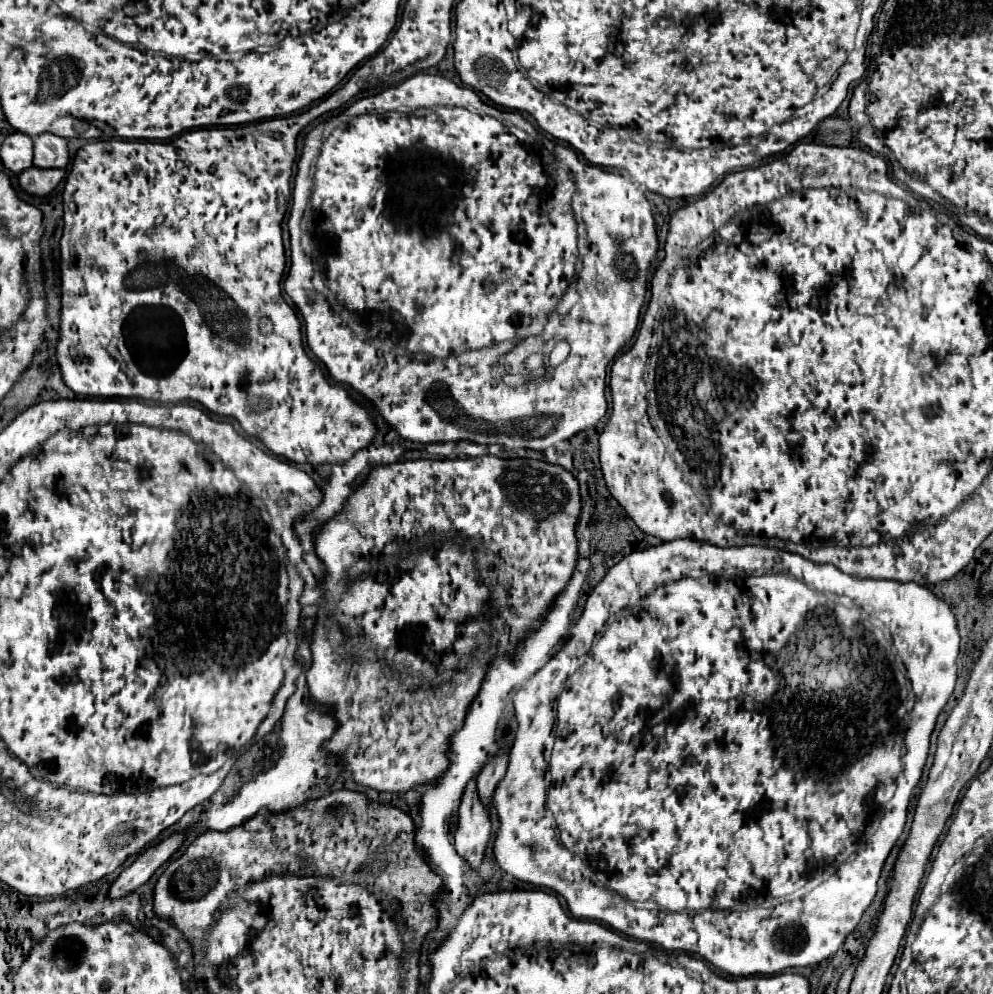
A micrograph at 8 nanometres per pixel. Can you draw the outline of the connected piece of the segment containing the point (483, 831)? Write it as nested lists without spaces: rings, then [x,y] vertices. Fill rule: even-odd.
[[[470,780],[464,788],[460,810],[458,810],[458,830],[454,834],[454,844],[458,854],[476,870],[482,864],[484,850],[490,838],[490,820],[484,804],[480,802],[476,780]]]

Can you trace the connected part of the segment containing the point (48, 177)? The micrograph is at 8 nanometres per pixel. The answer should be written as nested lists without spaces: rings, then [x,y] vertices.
[[[28,168],[18,178],[18,186],[32,196],[48,196],[56,188],[56,184],[62,180],[62,176],[64,176],[64,170],[42,172],[38,168]]]

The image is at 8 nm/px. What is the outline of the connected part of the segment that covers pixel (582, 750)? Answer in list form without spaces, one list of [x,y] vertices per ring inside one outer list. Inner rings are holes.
[[[678,538],[678,540],[670,540],[670,542],[662,542],[662,544],[658,544],[658,546],[652,546],[652,548],[646,548],[646,550],[636,550],[636,552],[632,552],[632,554],[628,554],[628,556],[626,556],[626,558],[622,558],[622,560],[620,560],[620,562],[618,562],[618,564],[616,564],[616,566],[612,566],[612,568],[610,568],[610,570],[608,570],[608,572],[606,572],[606,576],[604,576],[604,578],[602,578],[602,580],[600,580],[600,584],[596,584],[596,586],[594,586],[594,590],[592,590],[592,592],[590,592],[590,594],[588,594],[588,600],[586,600],[586,604],[584,604],[584,610],[582,610],[582,614],[580,614],[580,618],[578,618],[578,620],[577,620],[577,618],[573,618],[573,616],[574,616],[574,614],[575,614],[575,610],[576,610],[576,608],[574,608],[574,612],[572,612],[572,620],[570,620],[570,632],[568,632],[568,636],[566,636],[566,638],[562,638],[562,640],[560,640],[560,644],[558,644],[558,646],[556,646],[556,648],[554,648],[554,650],[552,650],[552,652],[550,652],[550,660],[549,660],[549,662],[546,662],[546,664],[544,664],[544,666],[540,666],[540,668],[538,668],[538,670],[536,670],[536,672],[534,672],[534,674],[532,674],[532,676],[530,676],[530,680],[528,680],[528,682],[526,682],[526,684],[524,684],[524,686],[522,686],[522,688],[516,688],[516,696],[514,696],[514,710],[516,710],[516,720],[518,720],[518,728],[516,728],[516,738],[514,738],[514,744],[512,744],[512,750],[510,750],[510,766],[508,766],[508,772],[506,772],[506,776],[504,776],[504,778],[502,778],[502,780],[500,780],[500,782],[498,782],[498,786],[496,786],[496,790],[494,790],[494,806],[496,806],[496,812],[498,812],[498,818],[500,818],[500,828],[498,828],[498,832],[496,832],[496,838],[494,838],[494,856],[496,856],[496,862],[498,862],[498,866],[500,866],[500,868],[502,868],[502,870],[504,870],[504,872],[508,872],[508,874],[512,874],[512,876],[514,876],[514,878],[518,878],[518,880],[522,880],[522,882],[528,882],[528,884],[532,884],[532,886],[538,886],[538,888],[550,888],[550,890],[554,890],[554,892],[556,892],[556,894],[560,894],[560,896],[564,896],[564,898],[566,898],[566,902],[568,902],[568,908],[570,908],[570,912],[572,912],[572,914],[574,914],[574,916],[576,916],[576,918],[584,918],[584,920],[598,920],[598,922],[604,922],[604,924],[606,924],[606,926],[610,926],[610,928],[612,928],[612,930],[616,930],[616,932],[622,932],[622,934],[628,934],[628,936],[634,936],[634,938],[638,938],[638,940],[646,940],[646,942],[654,942],[654,944],[660,944],[660,946],[662,946],[662,948],[664,948],[664,950],[680,950],[680,952],[688,952],[688,954],[696,954],[696,956],[700,956],[700,958],[704,958],[704,960],[706,960],[706,962],[710,962],[710,964],[714,964],[714,966],[716,966],[716,968],[720,968],[720,970],[724,970],[724,972],[726,972],[726,974],[732,974],[732,976],[756,976],[756,974],[760,974],[760,976],[772,976],[772,974],[778,974],[778,972],[782,972],[782,970],[786,970],[786,968],[796,968],[796,966],[814,966],[814,964],[818,964],[818,962],[822,962],[822,960],[826,960],[826,958],[830,958],[830,956],[832,956],[832,954],[834,954],[834,952],[836,952],[836,950],[838,950],[838,948],[840,948],[840,946],[842,946],[842,944],[844,944],[844,940],[846,940],[846,936],[848,936],[848,934],[850,934],[850,932],[852,932],[852,930],[854,930],[854,928],[856,928],[856,926],[858,926],[858,922],[860,922],[860,918],[862,918],[862,914],[864,914],[864,910],[866,910],[866,908],[868,908],[868,906],[870,906],[870,904],[872,904],[872,900],[874,900],[874,896],[876,896],[876,882],[878,882],[878,878],[880,878],[880,872],[882,872],[882,866],[884,866],[884,862],[886,862],[886,858],[888,858],[888,854],[890,854],[890,850],[892,850],[892,846],[894,846],[894,842],[896,842],[896,840],[898,840],[898,836],[900,836],[900,834],[902,834],[902,828],[904,828],[904,824],[906,824],[906,808],[908,808],[908,800],[910,800],[910,794],[912,794],[912,790],[914,790],[914,788],[916,788],[916,784],[918,784],[918,780],[920,780],[920,776],[922,776],[922,768],[924,768],[924,764],[926,764],[926,758],[928,758],[928,748],[930,748],[930,734],[932,734],[932,730],[934,730],[934,724],[936,724],[936,718],[938,718],[938,714],[940,714],[940,712],[942,712],[942,708],[944,708],[944,704],[946,704],[946,700],[948,700],[948,698],[950,698],[950,696],[952,696],[952,692],[954,692],[954,684],[956,684],[956,656],[958,656],[958,642],[960,642],[960,636],[958,636],[958,628],[956,628],[956,618],[954,618],[954,614],[952,614],[952,610],[950,610],[950,608],[948,608],[948,604],[946,604],[946,602],[944,602],[944,600],[940,600],[940,598],[938,598],[938,596],[936,596],[936,594],[934,594],[934,592],[932,592],[932,590],[928,590],[928,588],[926,588],[926,586],[920,586],[920,584],[914,584],[914,582],[908,582],[908,584],[902,584],[902,582],[892,582],[892,580],[874,580],[874,578],[858,578],[858,576],[852,576],[852,574],[844,574],[844,572],[840,572],[840,570],[838,570],[838,568],[834,568],[834,566],[832,566],[832,564],[816,564],[816,562],[810,562],[810,560],[806,560],[806,558],[802,558],[802,556],[798,556],[798,554],[792,554],[792,552],[784,552],[784,550],[774,550],[774,548],[762,548],[762,546],[740,546],[740,548],[738,548],[738,546],[732,546],[732,548],[718,548],[718,546],[712,546],[712,544],[702,544],[702,542],[698,542],[698,540],[688,540],[688,538]],[[664,636],[672,636],[672,642],[668,642],[668,644],[666,644],[666,642],[664,642]],[[838,652],[842,652],[842,656],[846,656],[846,664],[850,664],[850,668],[848,668],[848,666],[846,666],[846,664],[842,664],[842,662],[840,662],[840,658],[838,658]],[[856,668],[858,668],[858,678],[860,678],[860,680],[862,680],[862,684],[864,684],[864,690],[862,690],[862,696],[864,696],[864,700],[866,700],[866,730],[864,730],[864,734],[862,734],[862,706],[860,706],[860,704],[858,704],[858,702],[856,702],[856,688],[852,688],[852,686],[856,686]],[[906,678],[907,678],[907,679],[908,679],[908,680],[910,680],[910,684],[912,684],[912,692],[914,692],[914,698],[916,698],[916,702],[914,702],[914,710],[912,710],[912,721],[910,721],[910,723],[909,723],[909,726],[908,726],[908,694],[910,694],[910,692],[908,692],[908,680],[906,680]],[[854,740],[860,740],[860,746],[856,746],[856,762],[854,762]],[[836,762],[838,762],[838,766],[846,766],[846,764],[848,764],[848,766],[846,766],[846,768],[834,768],[834,780],[832,780],[832,782],[824,782],[824,780],[816,780],[816,778],[810,778],[810,776],[806,776],[806,774],[808,774],[808,768],[806,768],[806,766],[836,766]],[[610,890],[612,890],[612,892],[614,892],[614,894],[616,894],[616,892],[618,892],[618,894],[620,894],[620,896],[618,896],[618,898],[626,898],[626,902],[612,902],[612,892],[610,892]]]

